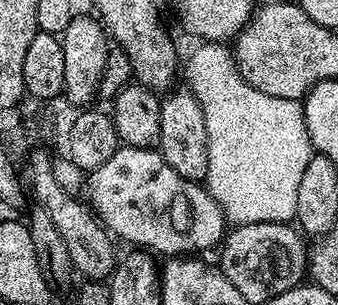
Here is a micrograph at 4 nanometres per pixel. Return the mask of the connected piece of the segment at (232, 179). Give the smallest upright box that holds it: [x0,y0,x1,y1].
[187,43,314,226]

